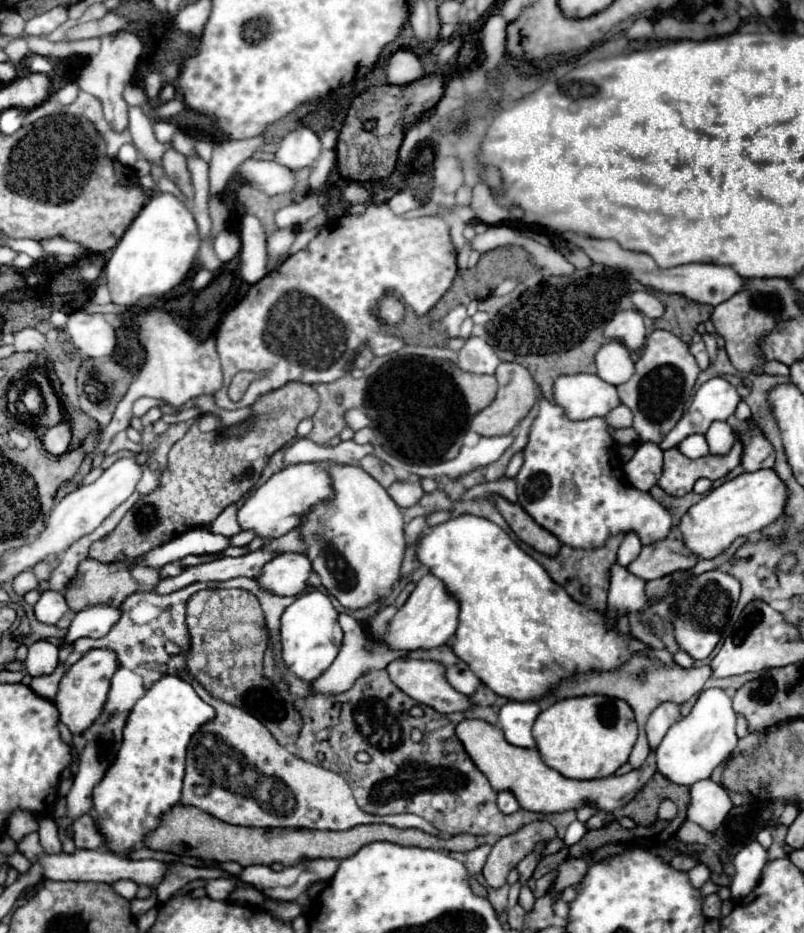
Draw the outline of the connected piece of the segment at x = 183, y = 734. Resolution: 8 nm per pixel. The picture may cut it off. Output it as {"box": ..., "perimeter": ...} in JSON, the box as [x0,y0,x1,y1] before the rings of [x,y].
{"box":[93,675,215,857],"perimeter":[[[163,675],[135,703],[123,727],[123,743],[117,751],[117,757],[111,763],[111,767],[105,771],[105,777],[101,779],[101,783],[97,783],[97,787],[93,789],[93,809],[99,813],[97,831],[103,835],[107,851],[119,857],[129,855],[131,851],[135,851],[139,843],[145,841],[149,833],[153,833],[161,825],[161,817],[181,803],[185,751],[187,751],[189,739],[203,723],[211,721],[213,715],[215,715],[213,707],[201,701],[201,697],[193,691],[189,683],[175,675]]]}

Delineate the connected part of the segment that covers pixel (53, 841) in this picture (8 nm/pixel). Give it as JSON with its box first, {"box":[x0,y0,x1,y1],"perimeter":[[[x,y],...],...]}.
{"box":[39,817,61,853],"perimeter":[[[51,817],[39,819],[39,837],[41,837],[43,849],[47,853],[59,853],[61,851],[61,841],[59,841],[59,835],[57,835],[57,827],[55,827],[55,821]]]}

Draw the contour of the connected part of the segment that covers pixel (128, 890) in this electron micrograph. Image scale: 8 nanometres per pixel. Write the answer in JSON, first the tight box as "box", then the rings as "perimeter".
{"box":[113,881,139,899],"perimeter":[[[117,881],[117,883],[113,883],[113,889],[125,899],[135,899],[137,891],[139,891],[139,885],[133,883],[133,881]]]}

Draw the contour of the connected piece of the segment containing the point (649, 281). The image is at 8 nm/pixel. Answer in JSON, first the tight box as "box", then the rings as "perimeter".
{"box":[561,231,743,307],"perimeter":[[[565,231],[565,233],[561,233],[561,237],[567,243],[577,245],[595,263],[601,263],[601,265],[607,265],[607,267],[619,267],[621,271],[627,271],[633,279],[637,279],[639,283],[643,283],[647,287],[653,287],[653,289],[663,291],[663,293],[679,293],[679,295],[685,295],[687,299],[693,299],[697,303],[705,303],[705,305],[715,307],[715,305],[727,301],[731,295],[735,295],[735,291],[739,291],[739,283],[743,283],[743,279],[739,279],[739,275],[735,275],[735,271],[731,271],[731,267],[689,263],[689,265],[679,265],[679,267],[673,267],[673,269],[661,269],[653,261],[653,257],[649,257],[647,253],[625,251],[625,249],[619,247],[617,241],[583,237],[583,235],[577,235],[573,231]]]}

